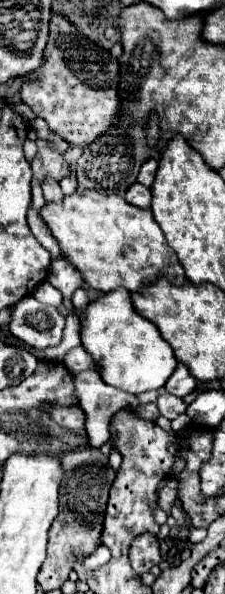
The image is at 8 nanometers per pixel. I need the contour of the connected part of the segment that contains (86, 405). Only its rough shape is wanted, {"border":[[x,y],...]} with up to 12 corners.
{"border":[[94,371],[76,373],[90,447],[110,439],[110,417],[134,411],[136,395],[106,385]]}

